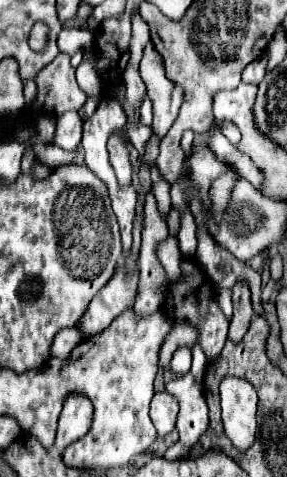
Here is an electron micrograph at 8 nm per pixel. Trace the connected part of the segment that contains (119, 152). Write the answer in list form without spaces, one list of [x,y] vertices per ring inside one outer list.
[[[111,135],[107,149],[109,149],[111,165],[115,169],[119,185],[123,185],[123,187],[131,185],[131,161],[129,161],[129,151],[123,145],[123,139],[119,135]]]

